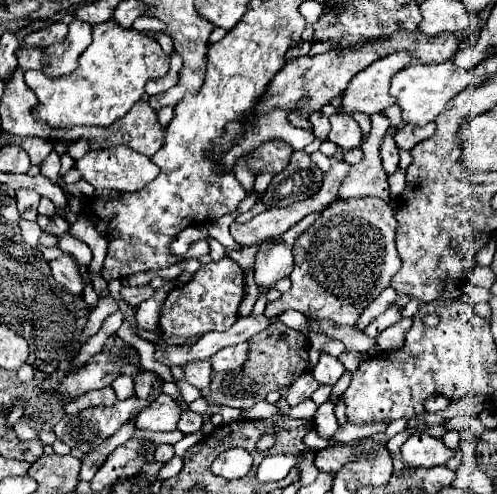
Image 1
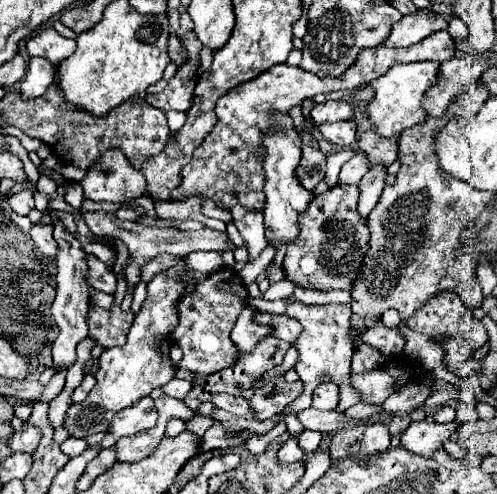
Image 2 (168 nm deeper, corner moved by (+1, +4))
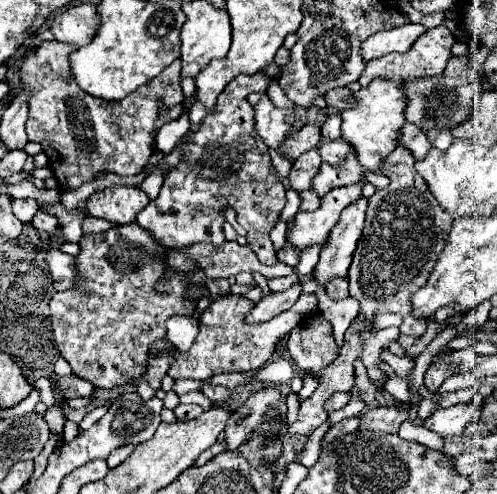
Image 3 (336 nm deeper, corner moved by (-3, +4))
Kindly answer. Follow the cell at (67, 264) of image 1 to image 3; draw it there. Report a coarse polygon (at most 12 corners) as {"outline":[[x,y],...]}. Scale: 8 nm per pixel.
{"outline":[[38,208],[30,220],[36,230],[52,234],[58,218]]}

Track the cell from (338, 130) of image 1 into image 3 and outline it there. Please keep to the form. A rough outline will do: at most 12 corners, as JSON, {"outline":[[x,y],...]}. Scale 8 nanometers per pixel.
{"outline":[[328,106],[326,120],[320,128],[328,140],[340,138],[340,118],[338,110]]}

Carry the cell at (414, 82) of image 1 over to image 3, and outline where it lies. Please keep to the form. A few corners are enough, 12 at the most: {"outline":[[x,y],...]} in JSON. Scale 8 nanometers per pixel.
{"outline":[[372,80],[346,98],[340,138],[376,174],[396,148],[406,96]]}

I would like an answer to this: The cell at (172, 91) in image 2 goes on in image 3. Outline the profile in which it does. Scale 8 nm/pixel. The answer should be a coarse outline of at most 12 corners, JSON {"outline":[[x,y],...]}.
{"outline":[[188,113],[163,124],[156,150],[168,155],[188,132]]}

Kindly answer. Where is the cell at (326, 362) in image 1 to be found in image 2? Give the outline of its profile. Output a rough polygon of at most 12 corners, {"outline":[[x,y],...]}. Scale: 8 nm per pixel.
{"outline":[[332,380],[318,384],[312,406],[334,410],[338,390]]}

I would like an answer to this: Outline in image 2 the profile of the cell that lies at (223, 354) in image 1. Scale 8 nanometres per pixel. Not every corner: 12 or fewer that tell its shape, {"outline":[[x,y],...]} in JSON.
{"outline":[[246,306],[230,334],[240,354],[266,338],[272,328],[256,326]]}

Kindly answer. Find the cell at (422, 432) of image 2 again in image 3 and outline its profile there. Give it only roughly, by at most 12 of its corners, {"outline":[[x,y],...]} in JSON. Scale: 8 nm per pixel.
{"outline":[[470,402],[436,410],[424,420],[440,436],[456,436],[478,408]]}

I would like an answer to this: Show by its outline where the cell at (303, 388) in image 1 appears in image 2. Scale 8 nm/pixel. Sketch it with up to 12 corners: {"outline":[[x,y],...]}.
{"outline":[[266,382],[250,398],[258,420],[280,414],[302,384]]}

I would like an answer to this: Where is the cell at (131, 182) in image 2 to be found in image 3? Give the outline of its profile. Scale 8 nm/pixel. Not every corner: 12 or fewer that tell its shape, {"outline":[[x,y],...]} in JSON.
{"outline":[[114,186],[88,200],[88,214],[132,224],[148,206],[134,186]]}

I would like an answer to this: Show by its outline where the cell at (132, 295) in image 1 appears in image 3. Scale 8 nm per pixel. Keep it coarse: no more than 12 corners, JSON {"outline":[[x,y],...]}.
{"outline":[[50,246],[46,264],[54,290],[68,290],[76,278],[74,256]]}

